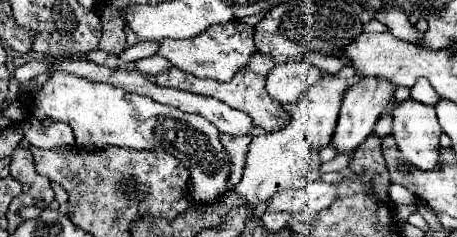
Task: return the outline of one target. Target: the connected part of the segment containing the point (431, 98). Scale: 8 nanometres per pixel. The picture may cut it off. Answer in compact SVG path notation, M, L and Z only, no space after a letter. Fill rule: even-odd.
M417 81L417 85L413 87L413 93L417 93L417 101L425 105L437 105L441 101L441 97L435 93L429 81Z

